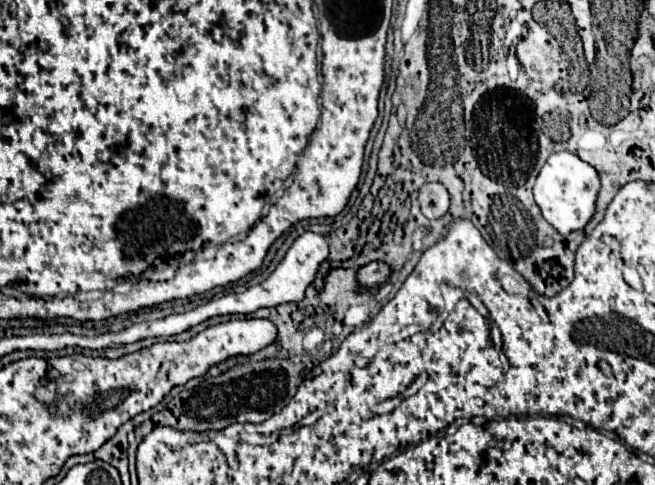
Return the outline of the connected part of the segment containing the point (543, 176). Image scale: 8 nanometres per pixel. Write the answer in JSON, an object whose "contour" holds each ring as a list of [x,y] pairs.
{"contour":[[[559,151],[547,159],[541,173],[537,175],[533,195],[535,195],[535,201],[537,201],[543,217],[561,235],[567,235],[571,231],[583,229],[591,221],[591,217],[595,213],[595,201],[597,201],[599,187],[601,187],[601,181],[599,181],[599,173],[595,171],[595,167],[591,167],[589,163],[579,159],[575,153]]]}

